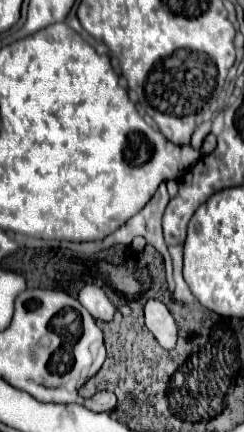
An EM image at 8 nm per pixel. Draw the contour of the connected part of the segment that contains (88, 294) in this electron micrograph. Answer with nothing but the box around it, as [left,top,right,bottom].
[79,284,115,320]

